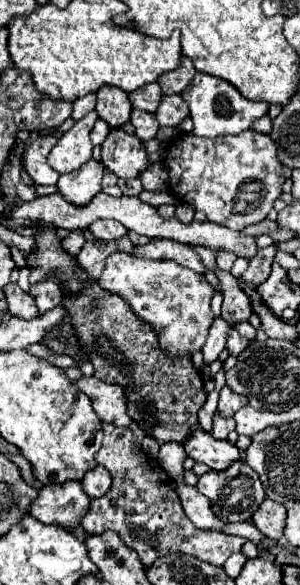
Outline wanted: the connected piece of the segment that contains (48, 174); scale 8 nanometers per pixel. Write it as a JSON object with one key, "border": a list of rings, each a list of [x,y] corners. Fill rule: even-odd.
{"border":[[[47,134],[47,136],[39,136],[37,140],[33,140],[29,144],[29,148],[23,154],[23,168],[27,170],[27,174],[31,176],[31,180],[35,184],[41,186],[53,186],[59,178],[59,172],[55,172],[49,164],[47,164],[47,154],[51,152],[51,148],[57,144],[57,138]]]}

